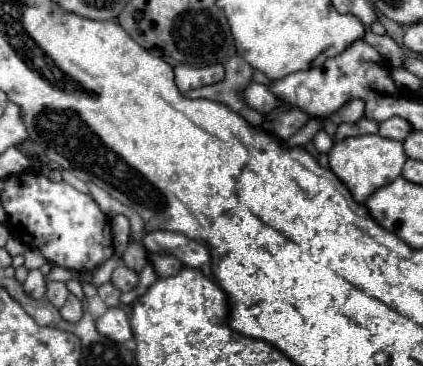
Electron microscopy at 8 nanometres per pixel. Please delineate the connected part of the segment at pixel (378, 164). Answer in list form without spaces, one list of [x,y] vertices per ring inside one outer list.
[[[366,134],[366,136],[346,138],[342,142],[336,142],[328,154],[328,160],[330,160],[330,170],[348,186],[354,200],[362,204],[380,186],[384,186],[400,176],[402,166],[406,162],[406,154],[404,154],[402,142],[382,138],[378,134]]]

